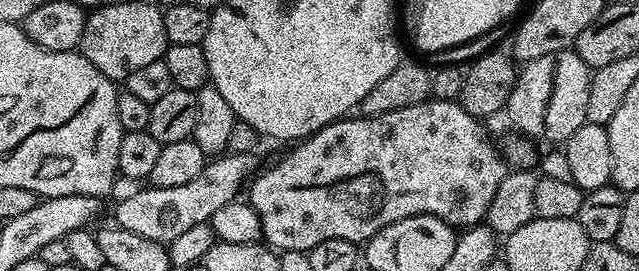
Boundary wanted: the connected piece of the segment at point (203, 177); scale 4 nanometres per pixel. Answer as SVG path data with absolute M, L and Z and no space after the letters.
M221 154L205 163L198 178L193 178L182 186L137 187L140 188L137 192L132 192L117 202L115 227L130 230L141 238L151 238L154 242L169 245L174 238L178 238L178 234L211 221L214 210L237 199L239 192L236 191L245 187L246 181L257 167L256 158L252 154Z

